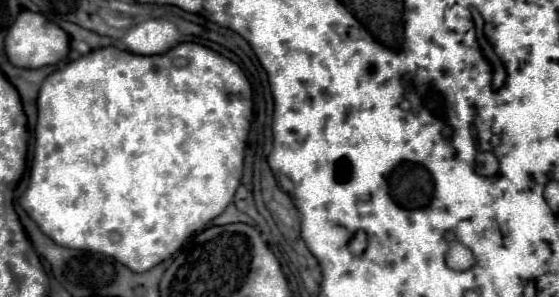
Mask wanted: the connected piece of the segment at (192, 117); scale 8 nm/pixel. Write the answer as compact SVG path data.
M183 42L173 46L165 54L155 54L155 56L139 56L133 52L117 50L115 46L91 50L89 54L69 62L65 68L45 78L39 90L37 110L39 110L39 118L35 128L35 156L31 166L29 188L19 198L21 208L39 224L39 228L49 238L53 238L61 246L77 248L77 250L87 250L87 220L91 220L91 252L101 252L105 256L111 256L117 262L131 268L133 272L151 270L153 266L175 254L193 232L205 230L207 224L213 218L217 218L227 208L227 204L231 204L235 190L241 182L245 142L251 128L251 84L235 62L201 44Z

